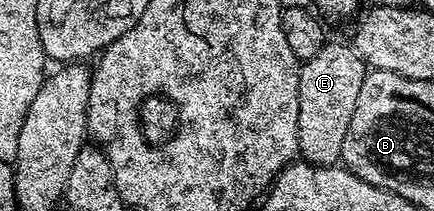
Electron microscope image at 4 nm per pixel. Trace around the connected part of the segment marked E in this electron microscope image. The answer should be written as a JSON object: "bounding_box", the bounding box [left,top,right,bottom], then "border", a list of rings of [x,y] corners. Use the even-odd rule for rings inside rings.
{"bounding_box":[297,41,369,167],"border":[[[328,41],[314,57],[309,57],[300,66],[299,69],[299,104],[297,105],[297,141],[299,142],[299,155],[302,162],[312,163],[314,167],[334,167],[339,163],[341,157],[341,144],[345,141],[345,132],[349,129],[349,121],[352,120],[353,109],[357,104],[357,93],[361,90],[361,83],[365,81],[369,68],[364,63],[362,57],[355,52],[354,46],[348,45],[347,47],[343,43],[335,43],[335,41]]]}

